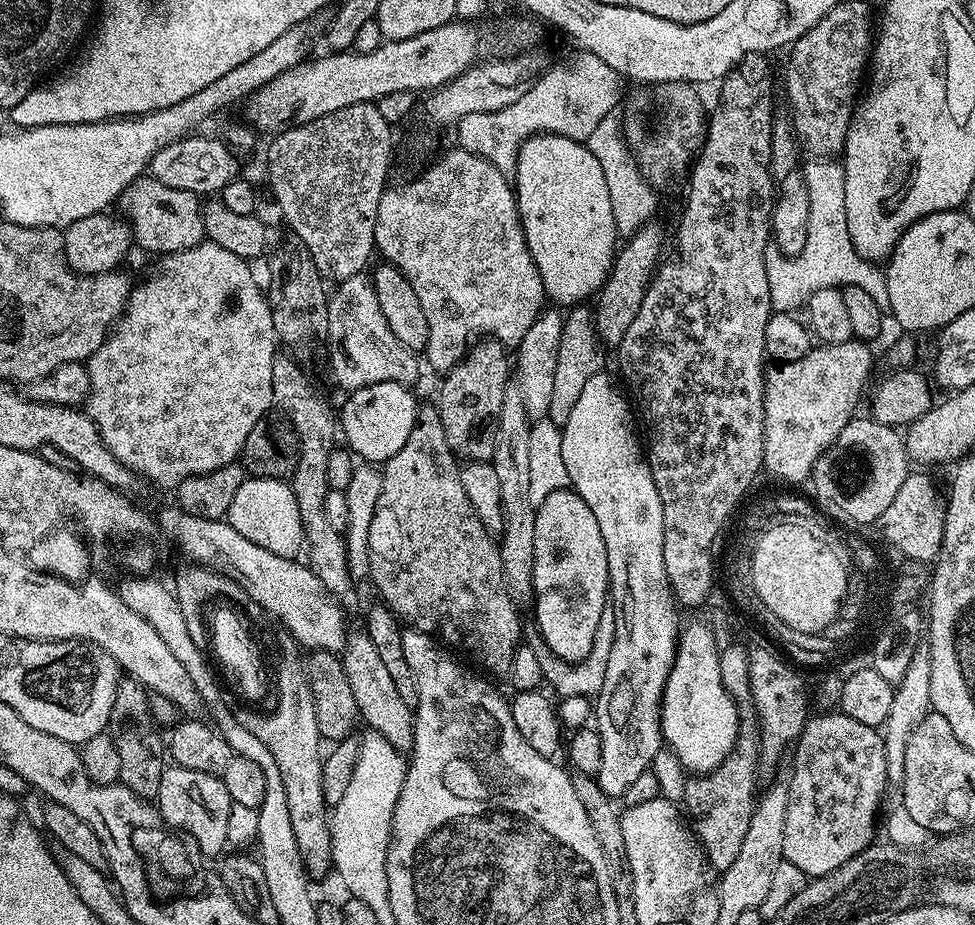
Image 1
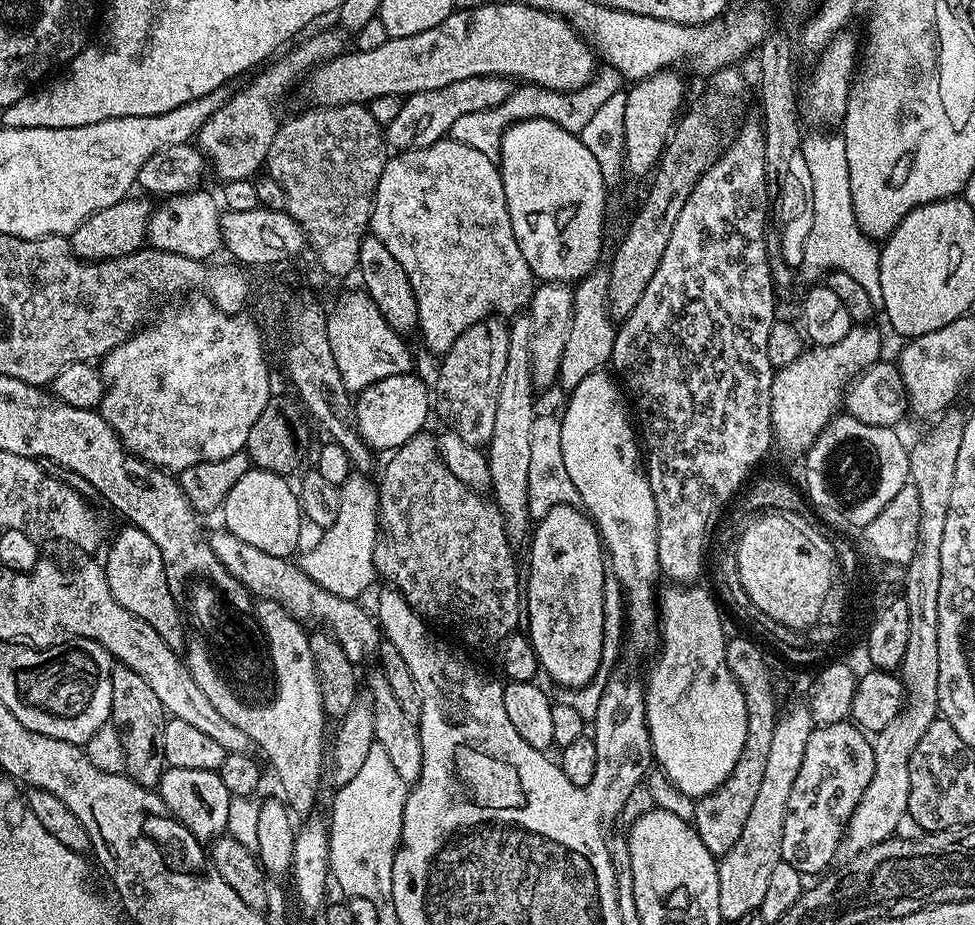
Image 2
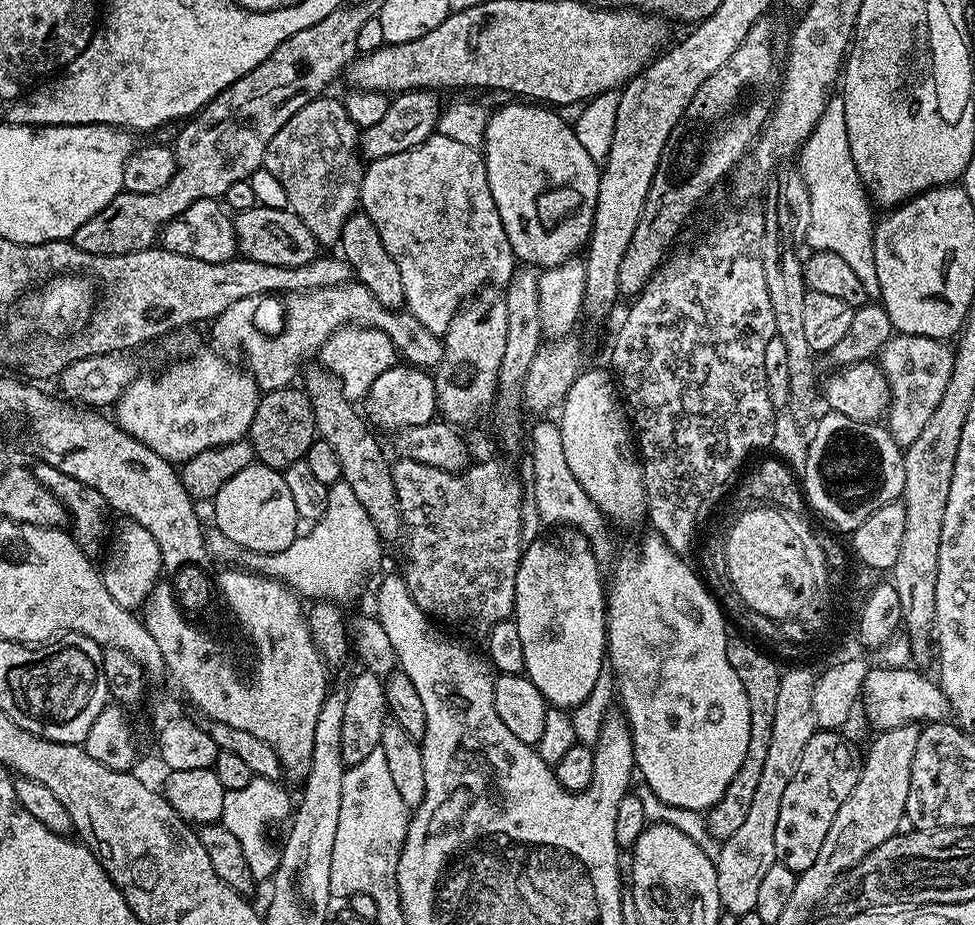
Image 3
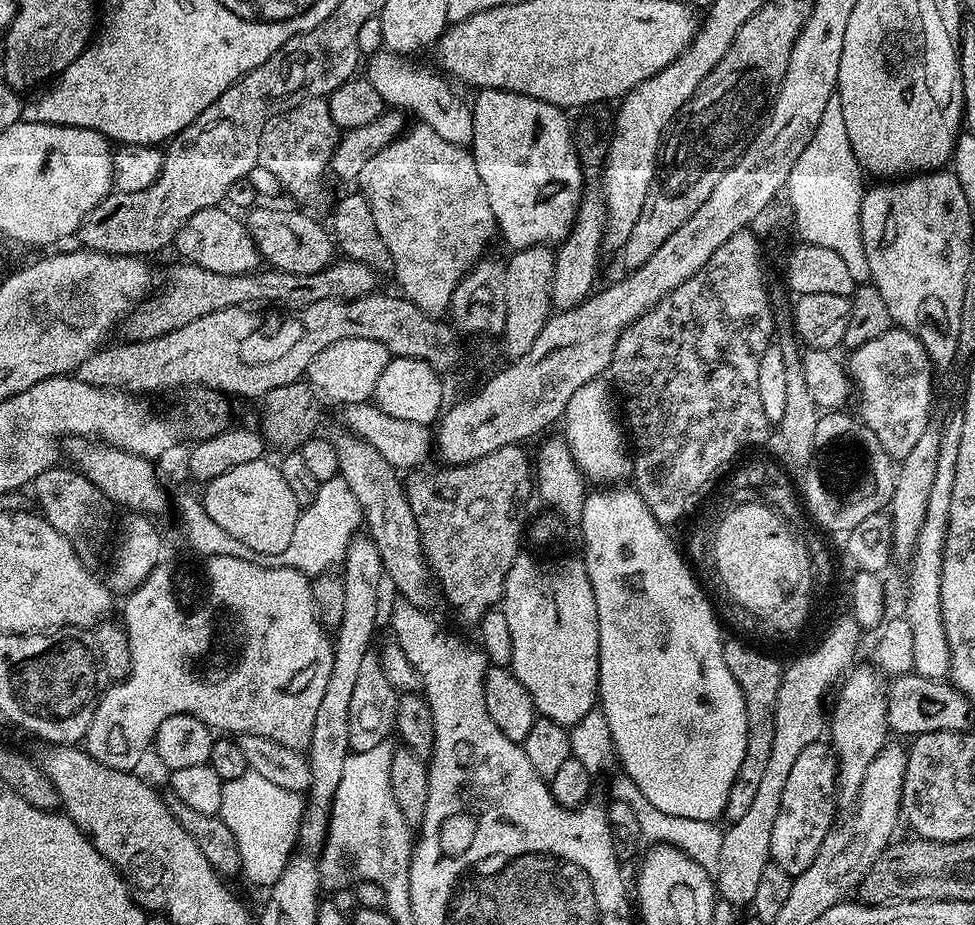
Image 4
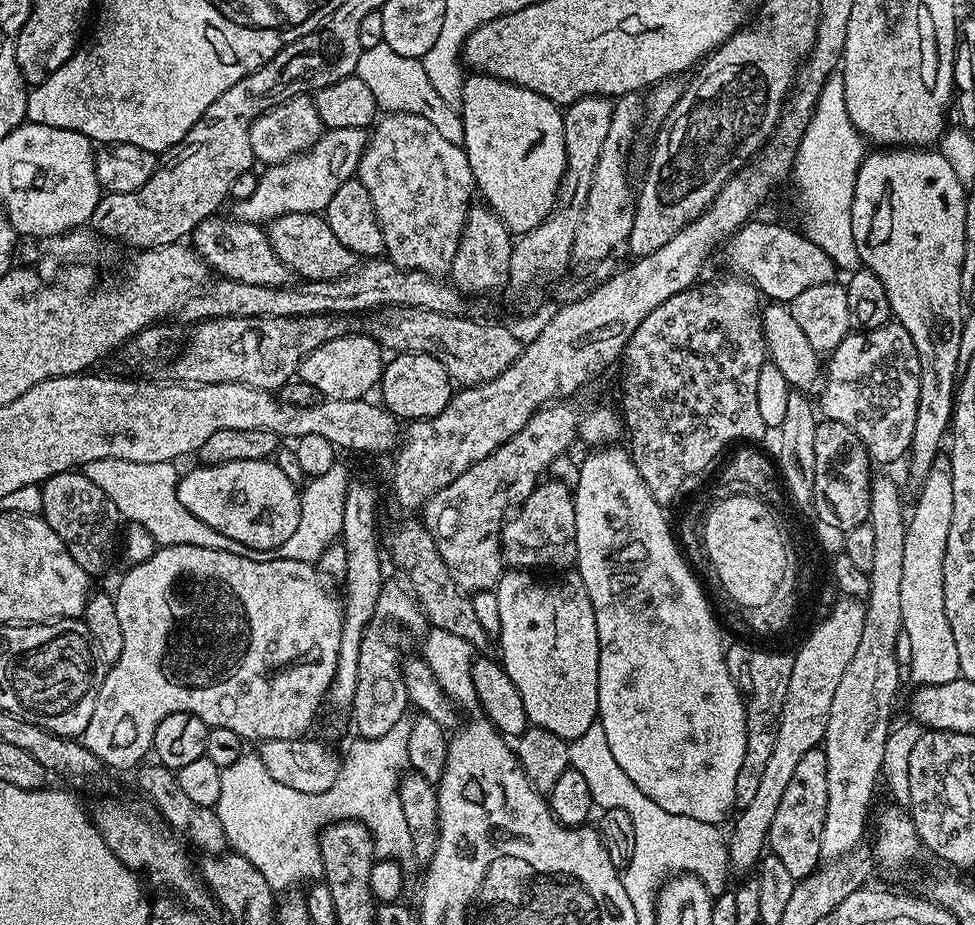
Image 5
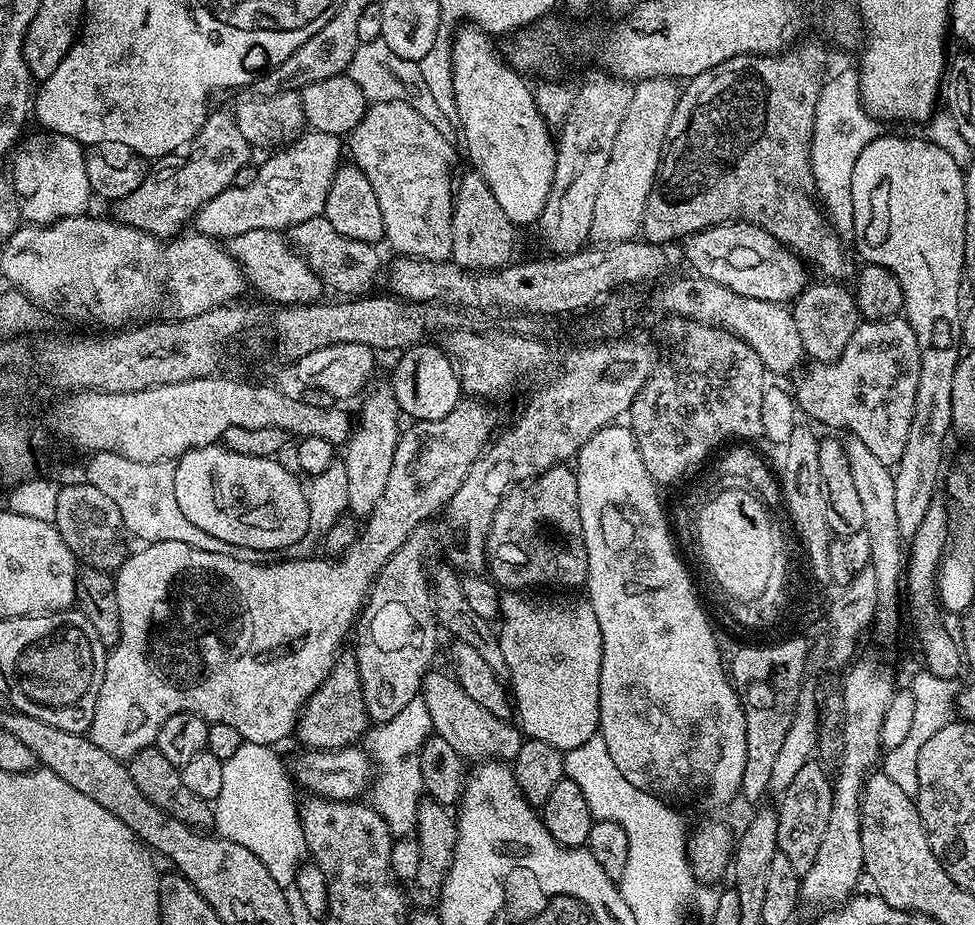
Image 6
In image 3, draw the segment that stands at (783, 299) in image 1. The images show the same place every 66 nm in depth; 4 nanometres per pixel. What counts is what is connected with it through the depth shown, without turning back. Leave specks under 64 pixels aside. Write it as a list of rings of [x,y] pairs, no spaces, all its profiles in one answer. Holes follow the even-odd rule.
[[[829,99],[822,118],[818,118],[818,126],[814,126],[810,138],[806,138],[799,150],[799,160],[798,171],[810,196],[810,224],[804,236],[806,244],[809,244],[812,252],[838,254],[838,258],[842,258],[850,270],[854,270],[862,286],[866,286],[869,301],[879,301],[878,270],[874,270],[872,246],[874,210],[850,154],[843,99]]]

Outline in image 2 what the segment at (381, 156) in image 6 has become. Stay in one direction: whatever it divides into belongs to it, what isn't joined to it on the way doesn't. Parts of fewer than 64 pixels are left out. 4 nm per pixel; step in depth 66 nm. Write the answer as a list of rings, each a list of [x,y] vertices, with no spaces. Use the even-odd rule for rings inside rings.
[[[445,138],[425,148],[412,148],[409,152],[396,152],[389,155],[384,162],[384,169],[378,178],[376,193],[372,198],[371,235],[378,237],[382,246],[394,254],[394,259],[406,270],[406,278],[410,278],[410,286],[414,290],[414,298],[418,302],[418,336],[432,352],[443,354],[454,346],[454,342],[471,324],[479,320],[489,319],[493,314],[500,318],[512,318],[523,313],[532,301],[532,293],[538,287],[530,266],[526,266],[526,258],[522,258],[522,249],[518,246],[518,238],[514,238],[514,226],[510,226],[510,210],[506,206],[506,196],[500,178],[497,161],[493,157],[474,150],[474,146],[466,146],[462,142]]]

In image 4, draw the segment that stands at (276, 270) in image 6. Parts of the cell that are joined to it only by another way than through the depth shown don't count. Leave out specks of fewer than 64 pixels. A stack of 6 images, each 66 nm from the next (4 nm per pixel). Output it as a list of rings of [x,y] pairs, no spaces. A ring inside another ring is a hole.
[[[217,206],[198,210],[194,218],[190,218],[178,230],[174,248],[184,255],[183,259],[189,264],[197,264],[200,268],[214,270],[214,274],[248,275],[261,267],[262,257],[254,238],[250,238],[247,223],[240,220],[239,215],[233,214],[227,207]]]

